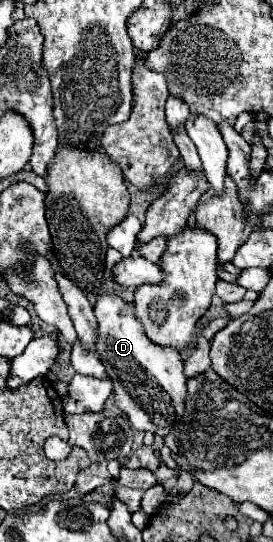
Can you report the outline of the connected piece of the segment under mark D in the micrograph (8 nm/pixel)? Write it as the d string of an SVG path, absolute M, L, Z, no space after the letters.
M100 294L94 304L98 320L96 354L114 382L116 406L128 416L134 430L166 434L184 416L186 374L178 350L164 348L148 340L144 326L134 316L134 308L114 294Z

